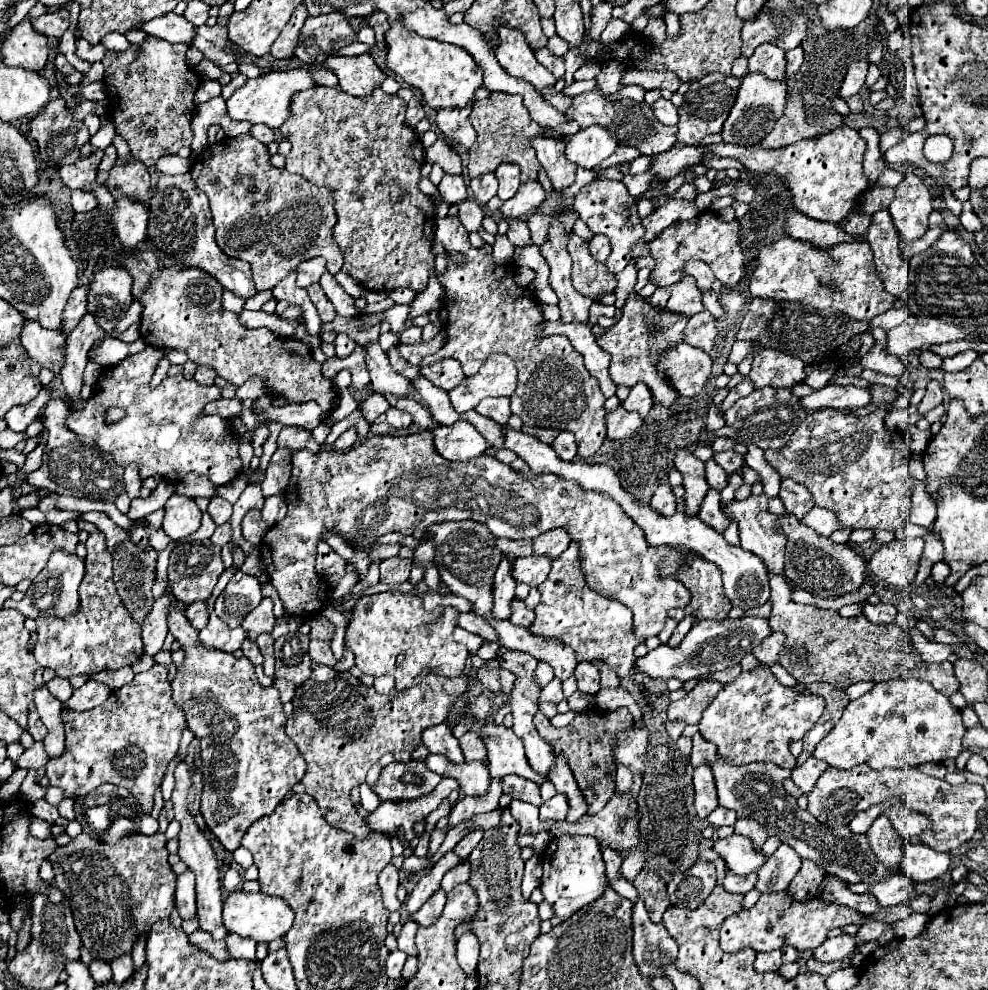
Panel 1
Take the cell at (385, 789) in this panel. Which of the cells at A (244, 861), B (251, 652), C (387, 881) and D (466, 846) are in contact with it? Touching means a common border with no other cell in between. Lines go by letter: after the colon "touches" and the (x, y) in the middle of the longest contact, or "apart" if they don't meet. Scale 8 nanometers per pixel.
A: apart
B: apart
C: apart
D: apart

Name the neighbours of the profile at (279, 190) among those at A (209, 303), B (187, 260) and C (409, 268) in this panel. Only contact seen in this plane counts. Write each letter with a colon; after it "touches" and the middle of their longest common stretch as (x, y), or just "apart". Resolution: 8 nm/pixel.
A: apart
B: touches (214, 233)
C: touches (333, 208)

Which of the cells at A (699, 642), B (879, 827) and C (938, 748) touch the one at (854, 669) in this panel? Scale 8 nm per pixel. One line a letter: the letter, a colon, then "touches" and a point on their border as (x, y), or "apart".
A: touches (770, 624)
B: apart
C: touches (900, 678)

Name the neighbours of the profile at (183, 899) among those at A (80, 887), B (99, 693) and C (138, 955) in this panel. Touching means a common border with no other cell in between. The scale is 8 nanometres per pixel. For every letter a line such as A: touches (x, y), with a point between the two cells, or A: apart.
A: touches (174, 891)
B: apart
C: apart

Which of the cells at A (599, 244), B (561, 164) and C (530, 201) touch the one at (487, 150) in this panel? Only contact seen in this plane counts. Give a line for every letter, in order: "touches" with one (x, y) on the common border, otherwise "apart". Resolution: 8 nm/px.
A: apart
B: touches (535, 149)
C: touches (528, 180)

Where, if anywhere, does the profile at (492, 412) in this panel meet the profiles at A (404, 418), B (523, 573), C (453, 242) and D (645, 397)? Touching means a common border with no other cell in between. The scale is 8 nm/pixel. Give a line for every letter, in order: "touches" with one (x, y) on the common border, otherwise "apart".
A: apart
B: apart
C: touches (510, 406)
D: apart

